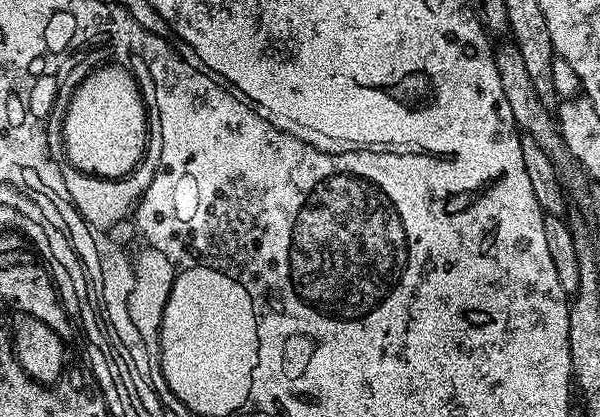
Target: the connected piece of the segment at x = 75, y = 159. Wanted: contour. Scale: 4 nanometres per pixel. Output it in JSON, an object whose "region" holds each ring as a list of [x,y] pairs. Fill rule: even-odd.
{"region":[[[98,65],[93,70],[91,75],[83,77],[82,84],[75,89],[66,107],[66,120],[61,120],[64,154],[68,162],[85,175],[97,175],[99,179],[124,179],[141,163],[146,153],[148,108],[142,92],[138,90],[138,82],[125,66]]]}

